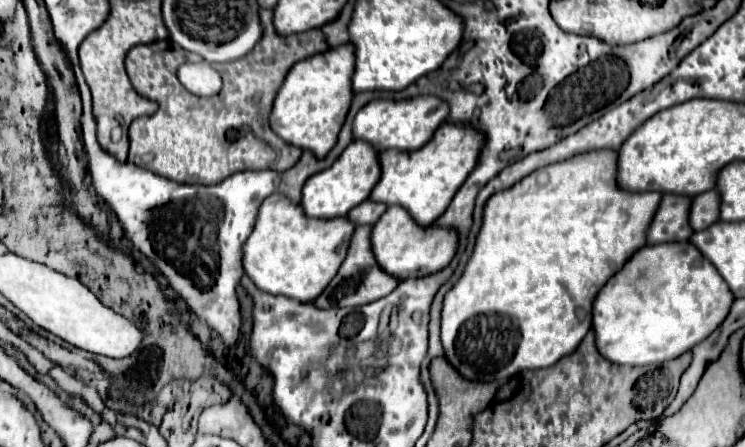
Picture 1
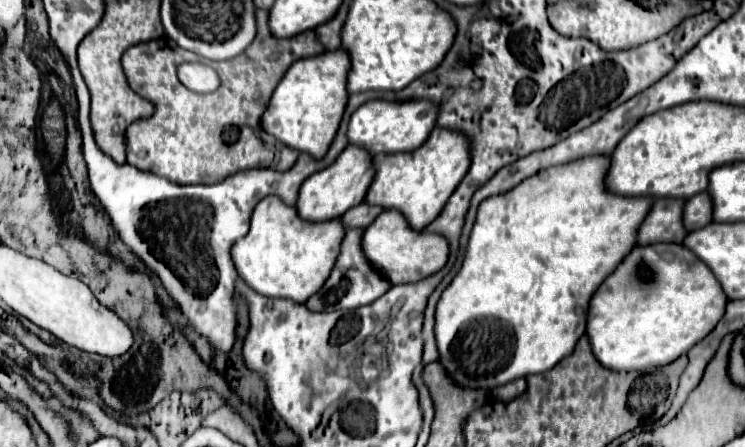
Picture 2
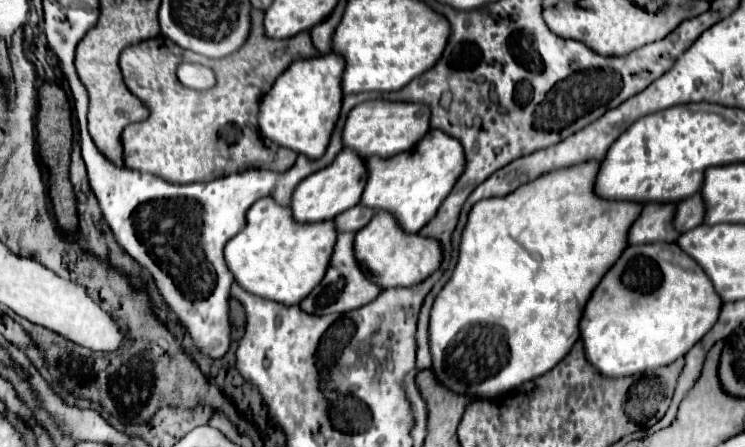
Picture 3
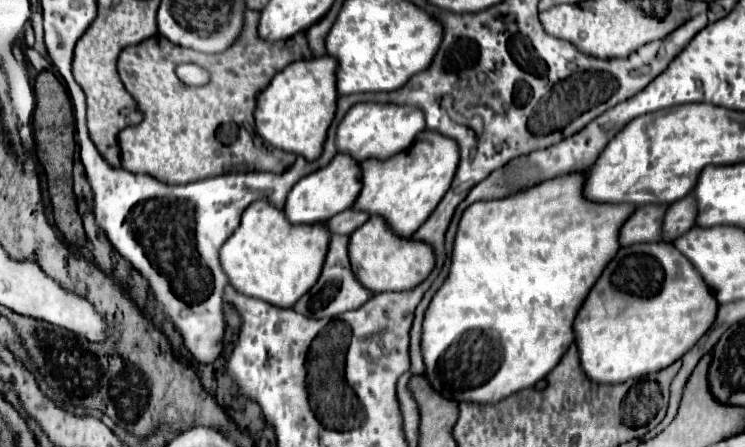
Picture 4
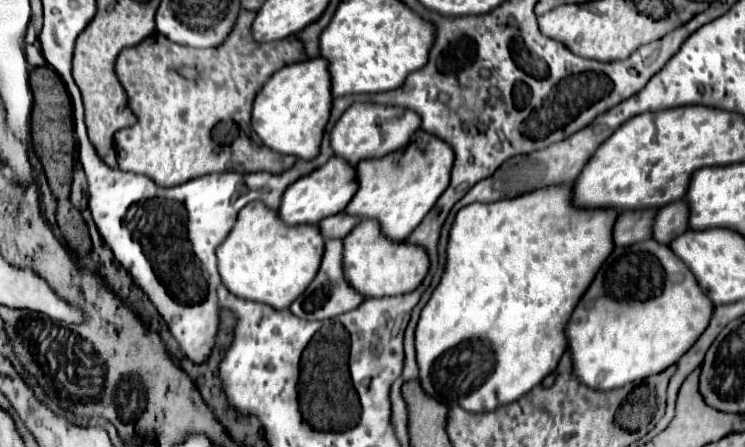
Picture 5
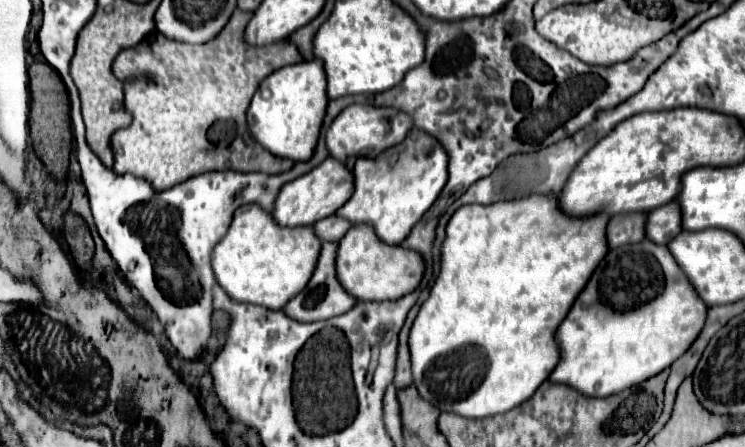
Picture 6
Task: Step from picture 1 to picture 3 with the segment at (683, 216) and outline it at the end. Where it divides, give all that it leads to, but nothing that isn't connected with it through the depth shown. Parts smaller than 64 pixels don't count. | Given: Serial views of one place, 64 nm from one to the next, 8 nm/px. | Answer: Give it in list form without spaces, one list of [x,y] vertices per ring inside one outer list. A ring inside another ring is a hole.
[[[676,202],[646,204],[640,218],[630,228],[630,244],[676,242],[680,232],[672,232],[672,212],[676,212]]]

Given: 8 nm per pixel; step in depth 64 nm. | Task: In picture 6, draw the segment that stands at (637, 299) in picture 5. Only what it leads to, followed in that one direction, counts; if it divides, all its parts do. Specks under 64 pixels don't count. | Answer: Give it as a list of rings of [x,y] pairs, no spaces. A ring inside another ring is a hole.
[[[646,238],[634,246],[630,244],[614,248],[598,264],[590,282],[560,324],[556,332],[560,362],[548,380],[568,384],[582,394],[602,398],[636,386],[666,370],[690,348],[704,326],[706,312],[708,306],[704,306],[704,300],[696,296],[696,290],[692,290],[692,284],[688,284],[688,278],[684,272],[680,272],[680,266],[676,260],[672,260],[672,254],[666,246],[652,244],[652,240]]]

